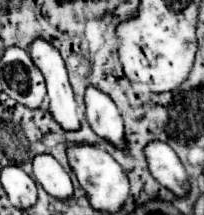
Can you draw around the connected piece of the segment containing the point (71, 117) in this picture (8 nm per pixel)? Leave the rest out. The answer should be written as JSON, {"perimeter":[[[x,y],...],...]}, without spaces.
{"perimeter":[[[38,38],[30,48],[30,58],[46,78],[50,116],[60,124],[62,130],[78,130],[78,106],[60,52],[46,40]]]}

